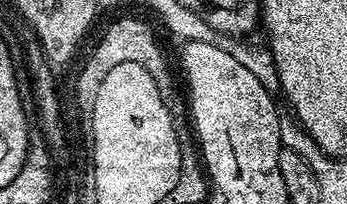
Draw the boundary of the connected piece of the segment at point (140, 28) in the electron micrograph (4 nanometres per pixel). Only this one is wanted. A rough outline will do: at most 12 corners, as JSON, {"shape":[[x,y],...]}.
{"shape":[[135,16],[104,30],[75,80],[73,100],[97,102],[99,76],[121,62],[149,70],[157,90],[177,82],[159,66],[163,48]]}

